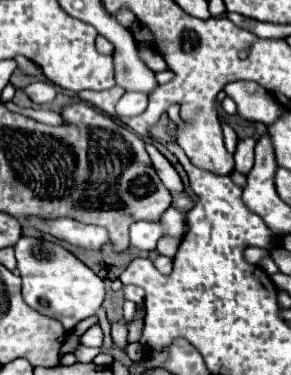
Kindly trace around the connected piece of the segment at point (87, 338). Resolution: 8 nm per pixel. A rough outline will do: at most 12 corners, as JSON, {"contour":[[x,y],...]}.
{"contour":[[99,323],[81,335],[81,343],[87,347],[99,347],[103,331]]}

